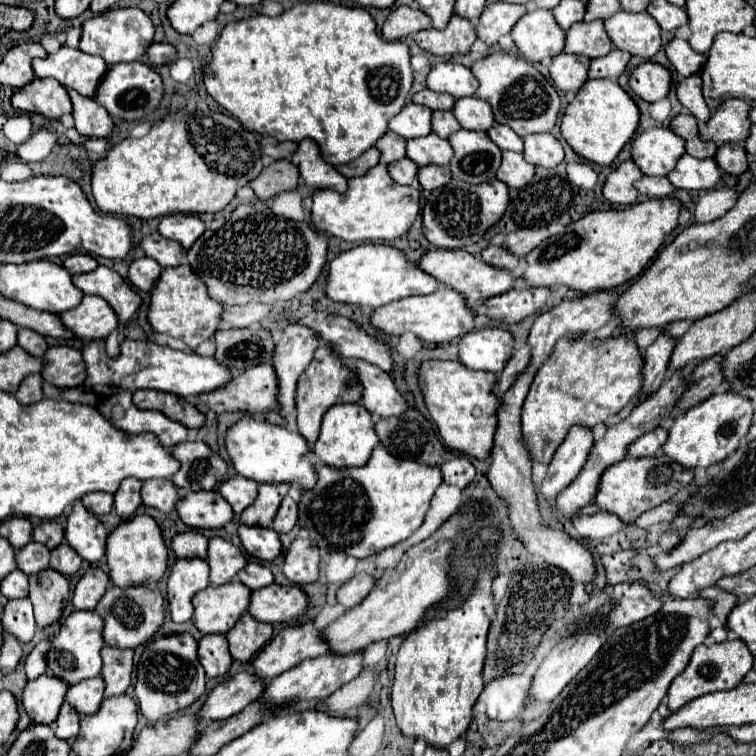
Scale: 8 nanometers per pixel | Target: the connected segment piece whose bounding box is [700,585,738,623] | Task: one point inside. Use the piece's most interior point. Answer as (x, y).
(721, 604)

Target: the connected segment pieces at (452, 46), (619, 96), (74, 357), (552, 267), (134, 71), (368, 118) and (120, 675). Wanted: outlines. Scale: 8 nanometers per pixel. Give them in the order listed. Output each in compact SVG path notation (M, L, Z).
M454 15L446 29L426 29L414 35L416 43L438 57L450 57L450 55L466 55L470 53L470 45L476 41L476 31L468 19L462 19Z
M588 79L576 93L574 101L562 115L562 137L586 161L596 165L612 165L622 147L638 129L640 111L636 101L612 79Z
M52 345L42 357L42 379L58 389L72 389L84 381L80 351L68 345Z
M674 197L648 199L626 209L592 211L582 219L566 225L564 233L548 237L542 245L532 249L526 259L524 281L530 287L568 287L582 295L594 291L608 291L640 277L646 263L652 261L664 235L678 225L680 201Z
M134 61L134 63L116 63L110 65L104 81L100 83L98 91L96 91L96 103L102 105L114 119L120 121L138 121L144 115L152 113L158 109L160 101L164 95L164 87L162 87L162 79L160 75L146 63L142 61Z
M308 1L308 3L298 3L292 9L284 11L278 17L268 17L268 15L256 15L252 19L242 19L242 21L232 21L228 23L220 37L216 39L214 47L212 47L212 61L208 63L208 67L204 69L204 85L208 95L222 105L226 111L230 111L236 119L240 119L240 123L248 129L248 131L256 131L260 135L270 135L276 137L280 141L302 141L306 137L314 139L320 149L322 149L322 157L330 163L330 165L344 165L354 161L356 157L360 157L366 149L374 147L374 143L388 131L388 121L398 115L406 103L406 97L412 89L412 67L410 67L410 49L406 43L402 41L384 41L378 33L376 33L376 23L372 19L372 15L364 9L364 7L342 7L342 5L334 5L334 3L322 3L322 1Z
M106 645L102 649L102 677L106 681L104 697L124 695L132 683L132 669L134 669L134 651L132 649L118 649Z

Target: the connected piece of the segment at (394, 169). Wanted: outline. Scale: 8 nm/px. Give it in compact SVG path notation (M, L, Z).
M404 157L392 165L388 165L388 173L394 177L396 183L400 185L410 185L418 173L418 165L414 165L412 159Z

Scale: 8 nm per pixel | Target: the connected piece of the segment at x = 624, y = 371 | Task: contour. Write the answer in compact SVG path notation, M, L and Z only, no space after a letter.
M630 335L606 337L598 341L558 341L552 357L538 369L530 393L522 405L522 441L528 447L532 461L548 465L554 451L566 439L570 427L582 425L586 429L594 429L598 423L604 423L608 417L620 413L640 391L640 365L642 355Z

